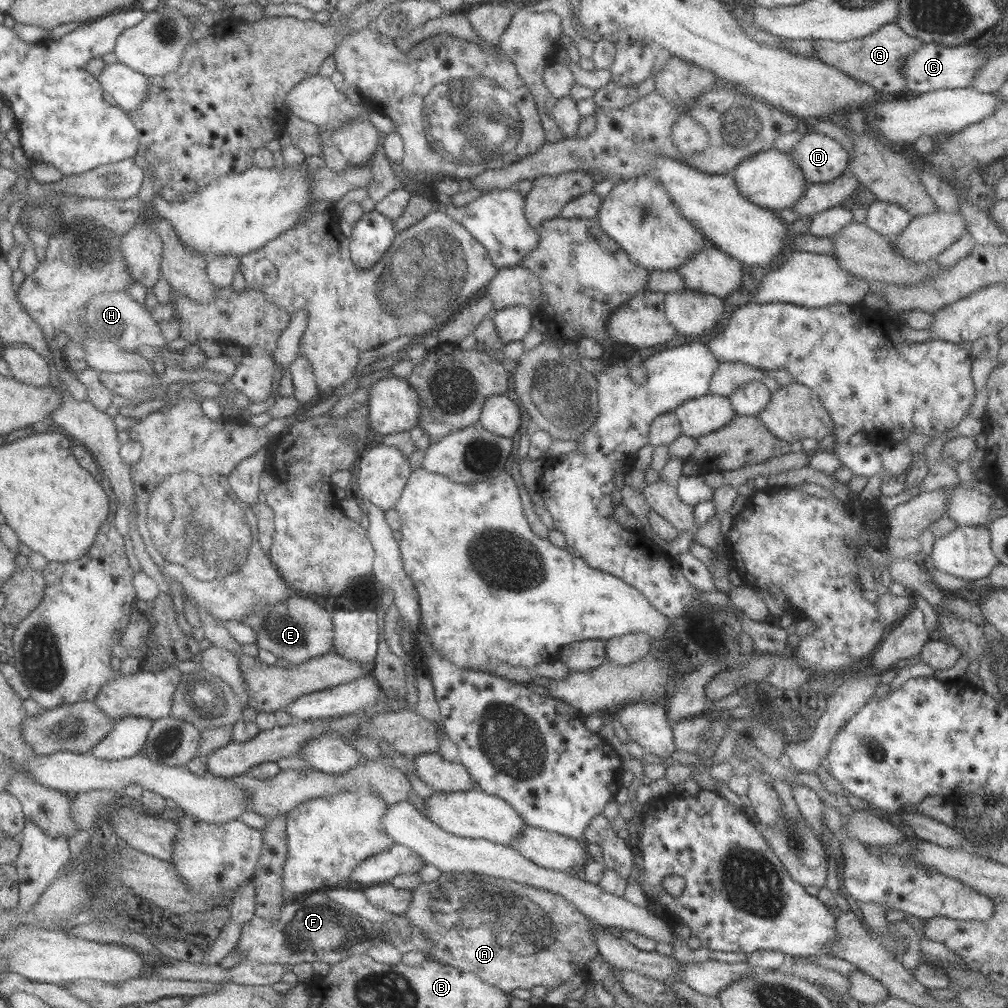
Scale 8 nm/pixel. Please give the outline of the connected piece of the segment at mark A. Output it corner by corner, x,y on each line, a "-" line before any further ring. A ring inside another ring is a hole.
469,871
445,872
433,882
419,883
412,890
405,916
430,940
431,958
443,965
461,969
461,972
471,972
505,993
515,988
530,990
537,985
553,989
575,972
585,971
587,962
598,952
592,939
595,923
561,895

